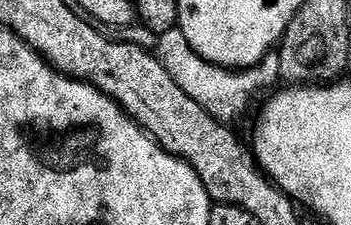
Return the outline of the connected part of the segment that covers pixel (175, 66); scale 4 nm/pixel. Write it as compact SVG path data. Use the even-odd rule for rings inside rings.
M179 26L159 33L157 40L160 41L155 51L170 78L174 78L174 82L182 86L182 90L186 90L186 94L190 94L190 98L194 98L194 102L198 102L198 106L205 108L216 120L233 122L238 119L263 88L271 89L271 84L280 80L280 53L276 50L267 52L253 68L229 70L202 59L190 46L190 42L186 42L186 34L182 34Z

